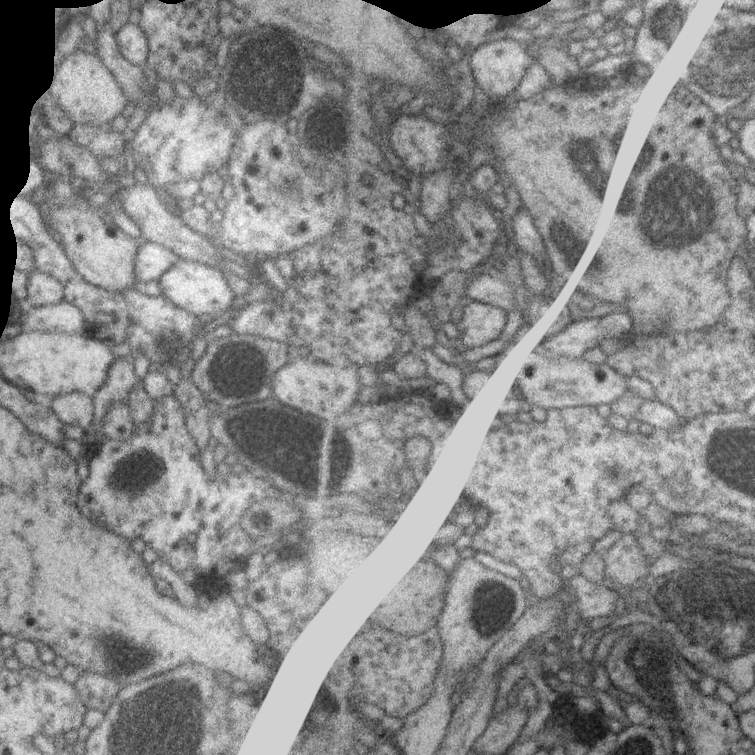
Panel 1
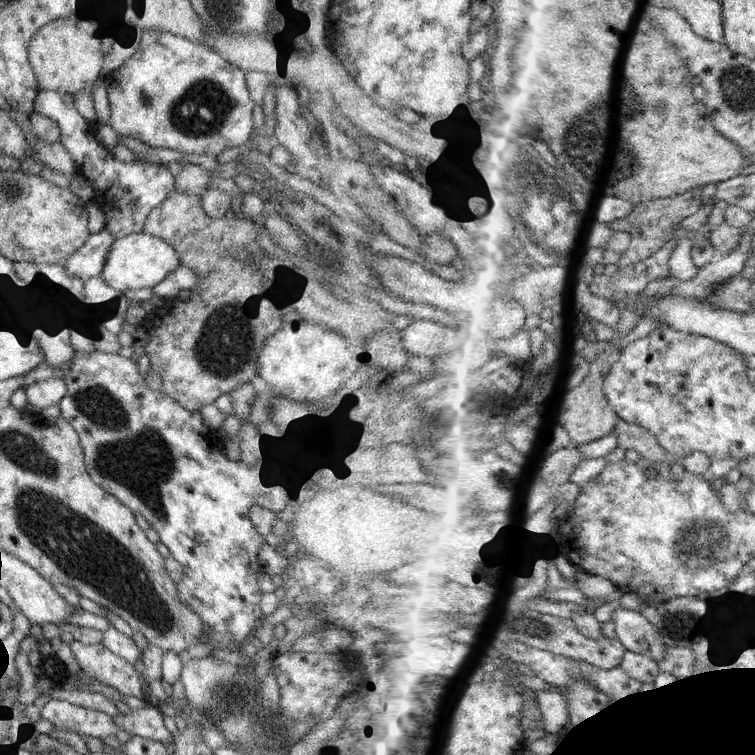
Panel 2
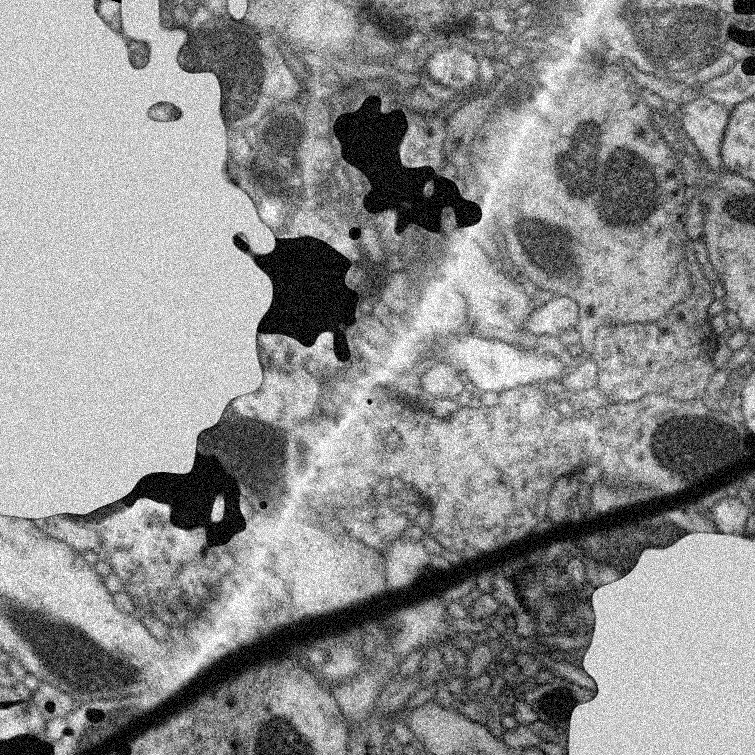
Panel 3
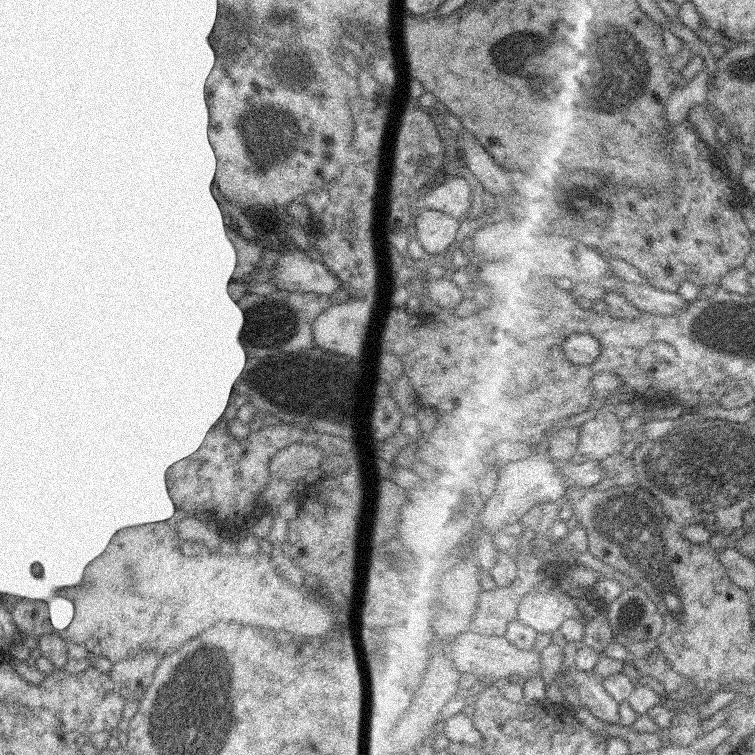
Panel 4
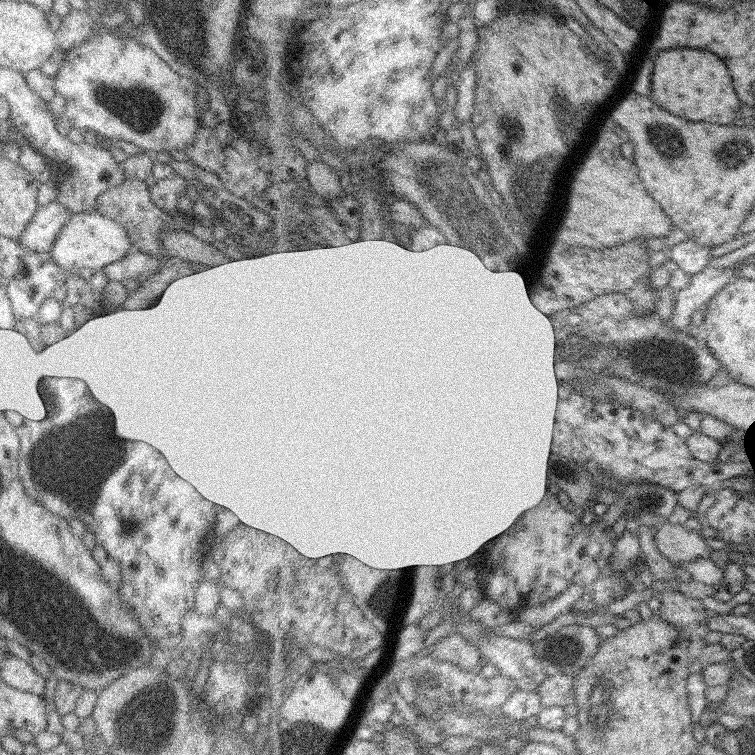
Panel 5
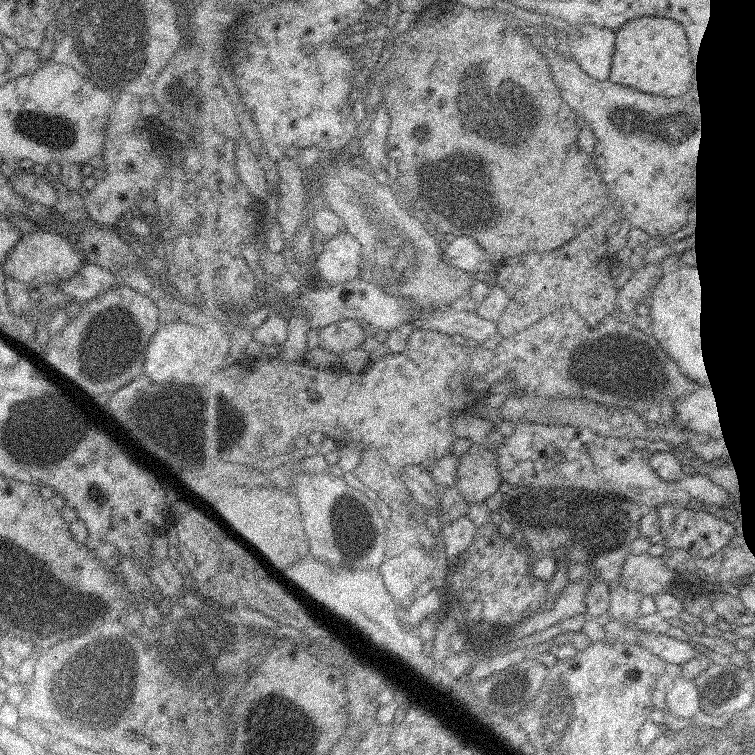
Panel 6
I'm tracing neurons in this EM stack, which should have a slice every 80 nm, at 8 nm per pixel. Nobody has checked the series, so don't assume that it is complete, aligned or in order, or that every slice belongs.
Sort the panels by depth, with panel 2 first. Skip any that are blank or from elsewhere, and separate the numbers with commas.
2, 5, 6, 3, 1, 4

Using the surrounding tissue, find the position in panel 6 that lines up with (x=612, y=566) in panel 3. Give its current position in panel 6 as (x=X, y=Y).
(x=554, y=534)

